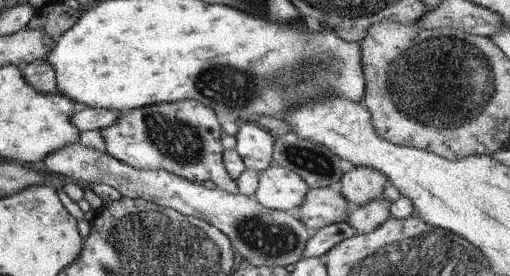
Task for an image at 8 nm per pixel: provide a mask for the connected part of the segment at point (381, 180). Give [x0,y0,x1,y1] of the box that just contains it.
[338,166,389,207]

